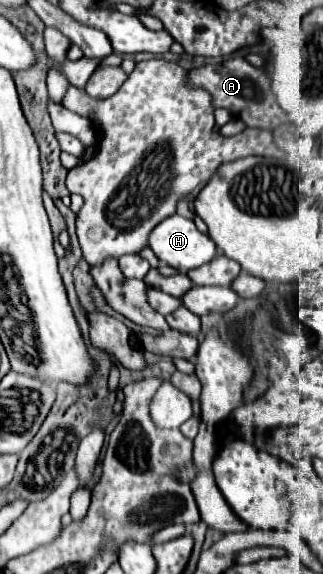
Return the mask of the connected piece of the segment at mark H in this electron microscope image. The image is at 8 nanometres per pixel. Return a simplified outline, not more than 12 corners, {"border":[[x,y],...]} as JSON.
{"border":[[181,215],[161,221],[149,247],[179,273],[215,259],[209,235]]}

